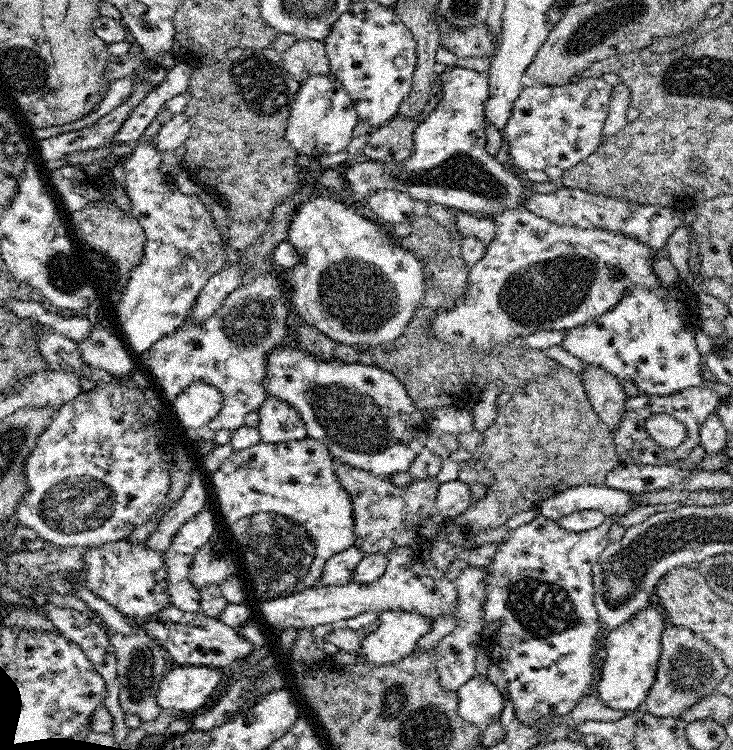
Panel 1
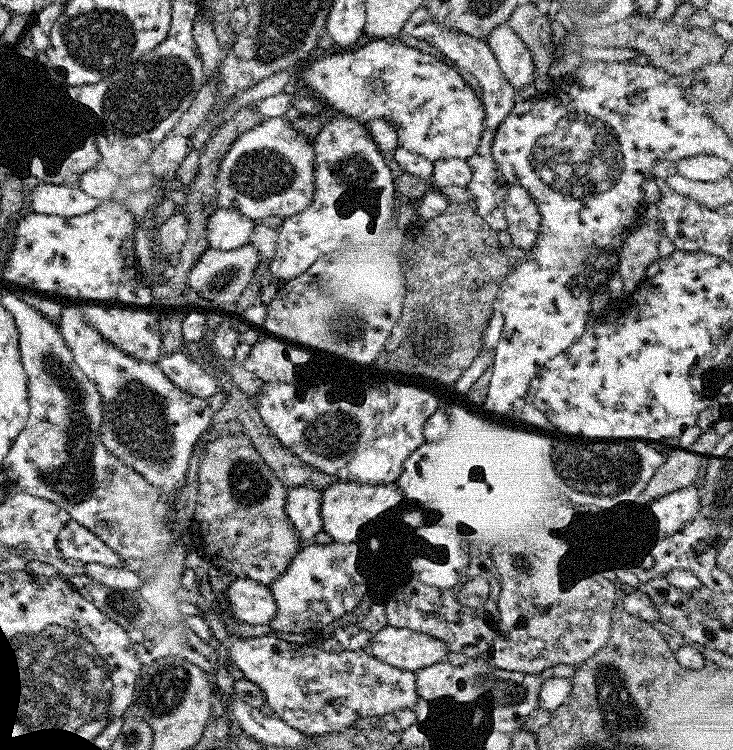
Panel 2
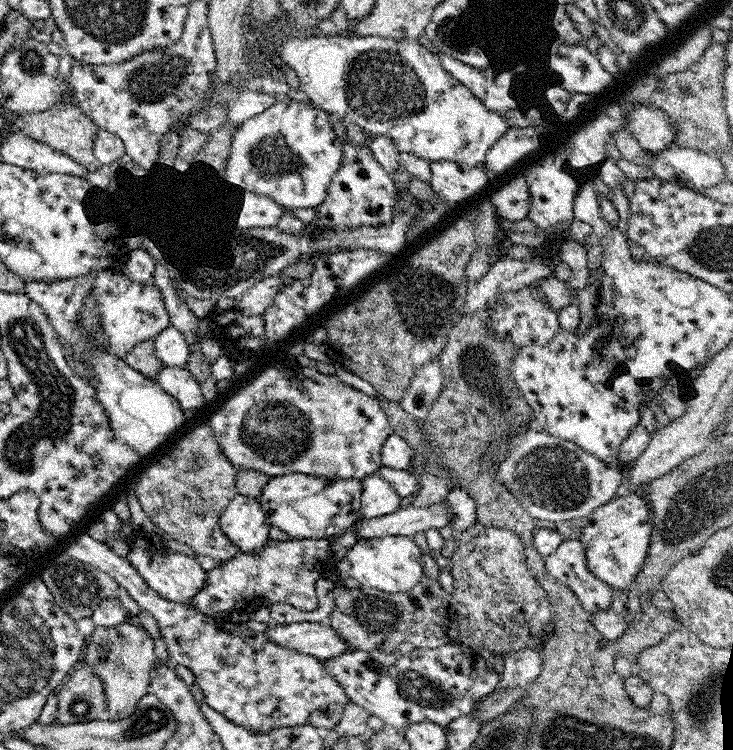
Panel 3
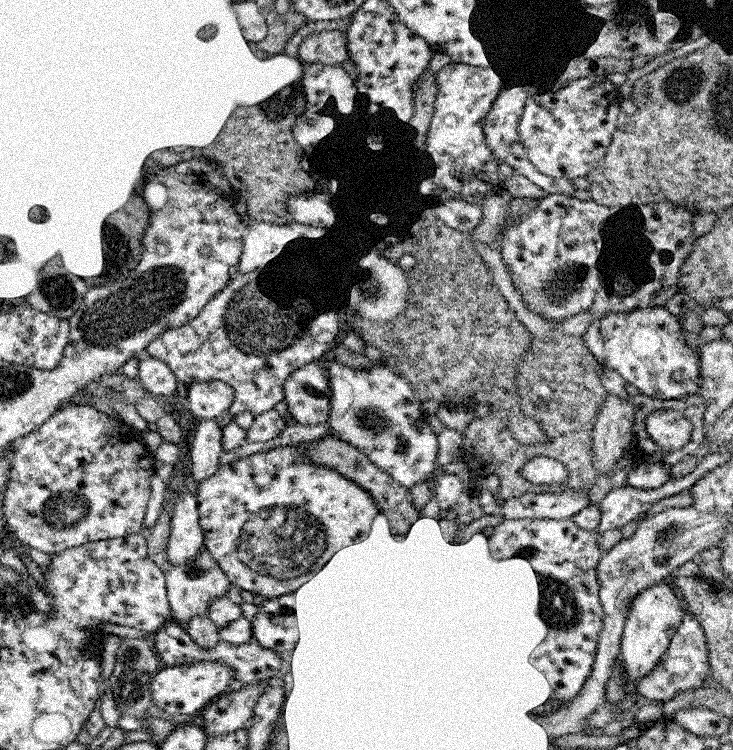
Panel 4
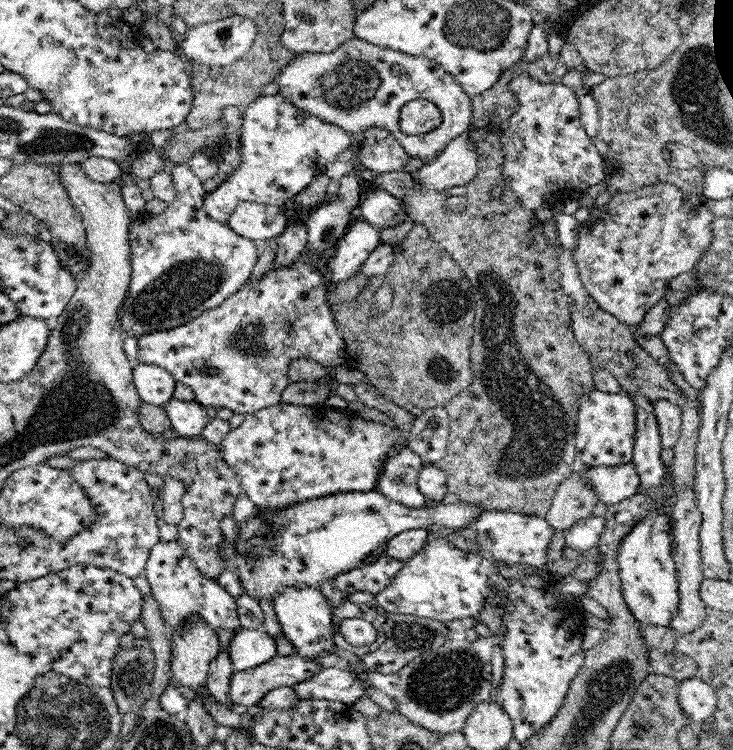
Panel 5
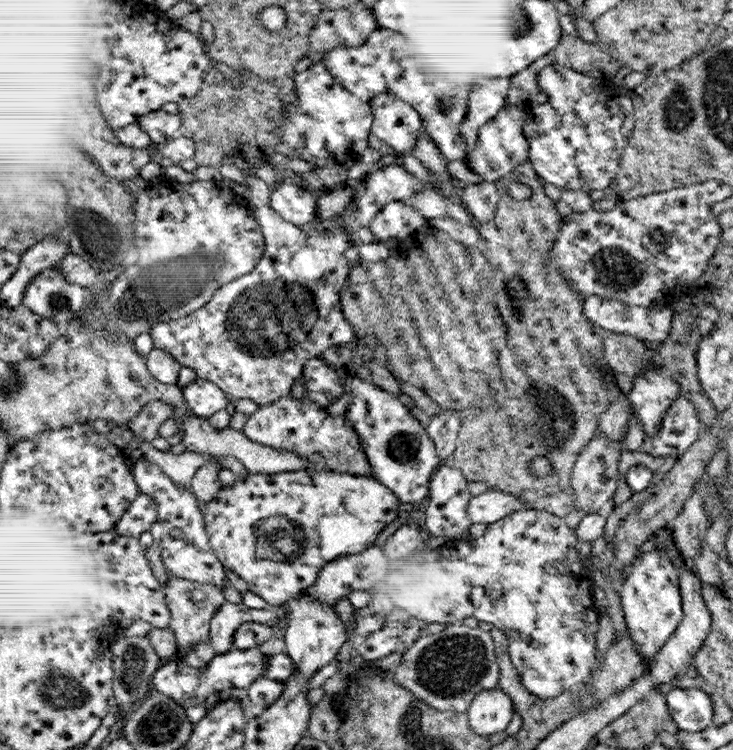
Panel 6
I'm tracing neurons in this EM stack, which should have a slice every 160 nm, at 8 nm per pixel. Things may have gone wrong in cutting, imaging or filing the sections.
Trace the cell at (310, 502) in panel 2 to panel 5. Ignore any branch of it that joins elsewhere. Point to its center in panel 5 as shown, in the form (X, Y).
(304, 616)

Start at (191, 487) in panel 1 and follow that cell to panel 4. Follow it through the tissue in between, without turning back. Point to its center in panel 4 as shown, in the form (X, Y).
(204, 451)

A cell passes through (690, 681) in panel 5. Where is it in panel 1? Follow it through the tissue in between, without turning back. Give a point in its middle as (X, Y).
(702, 735)

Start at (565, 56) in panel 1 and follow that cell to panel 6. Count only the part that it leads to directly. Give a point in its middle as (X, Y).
(674, 15)

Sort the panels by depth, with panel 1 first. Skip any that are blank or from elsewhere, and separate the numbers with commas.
1, 4, 6, 5, 3, 2

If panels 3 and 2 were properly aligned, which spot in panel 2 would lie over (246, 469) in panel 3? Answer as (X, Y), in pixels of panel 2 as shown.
(293, 482)

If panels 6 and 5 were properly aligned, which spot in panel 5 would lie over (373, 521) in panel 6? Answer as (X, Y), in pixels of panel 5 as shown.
(365, 534)

